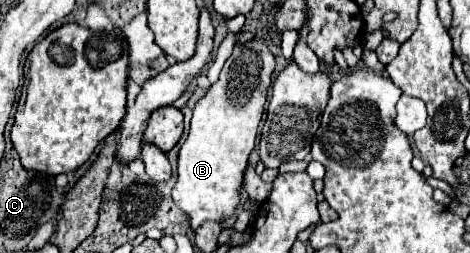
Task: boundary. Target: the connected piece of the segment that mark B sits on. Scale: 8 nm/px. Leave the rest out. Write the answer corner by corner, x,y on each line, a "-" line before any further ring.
253,38
247,44
235,46
219,80
195,104
189,136
179,150
177,182
171,194
175,206
189,216
191,230
197,230
207,220
223,224
241,204
245,168
255,146
273,68
275,58
265,38

